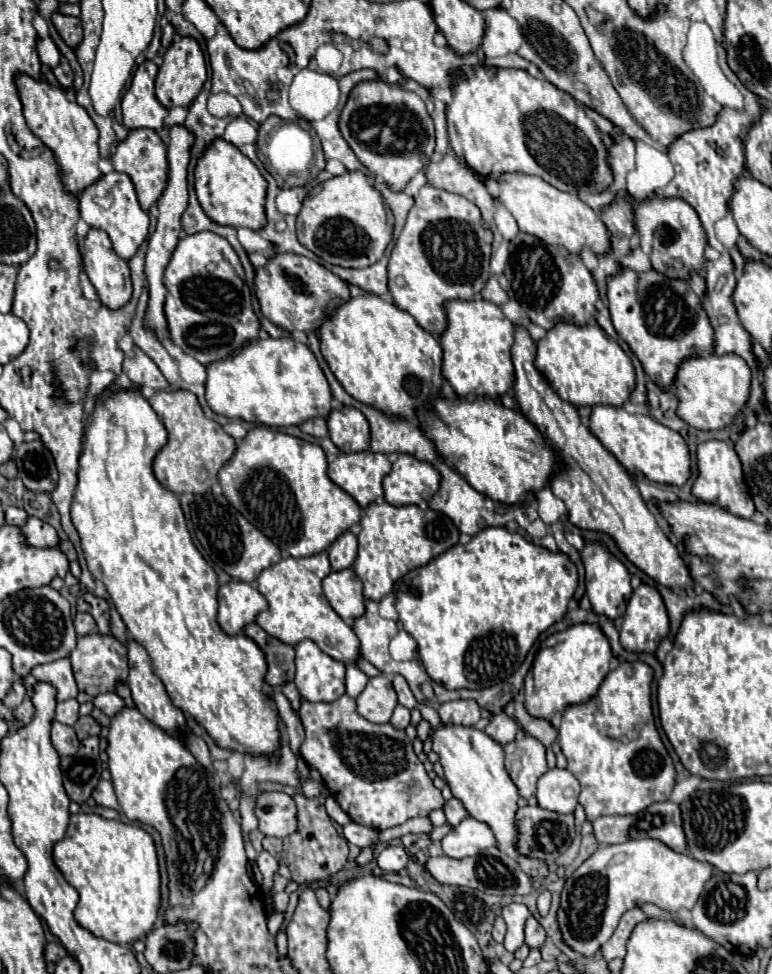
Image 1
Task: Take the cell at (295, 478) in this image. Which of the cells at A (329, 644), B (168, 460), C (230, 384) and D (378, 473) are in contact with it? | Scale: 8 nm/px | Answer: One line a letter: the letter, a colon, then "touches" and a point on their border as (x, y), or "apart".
A: touches (305, 556)
B: touches (226, 463)
C: touches (266, 426)
D: touches (342, 488)

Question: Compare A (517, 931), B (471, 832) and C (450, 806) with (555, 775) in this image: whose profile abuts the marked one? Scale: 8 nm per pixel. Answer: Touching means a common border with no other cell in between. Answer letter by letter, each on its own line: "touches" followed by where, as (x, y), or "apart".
A: apart
B: apart
C: apart

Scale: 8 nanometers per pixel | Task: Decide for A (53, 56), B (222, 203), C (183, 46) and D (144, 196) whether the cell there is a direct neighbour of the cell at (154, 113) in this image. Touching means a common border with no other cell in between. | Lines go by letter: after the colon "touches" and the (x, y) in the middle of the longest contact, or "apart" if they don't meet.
A: apart
B: apart
C: touches (155, 94)
D: touches (144, 128)

